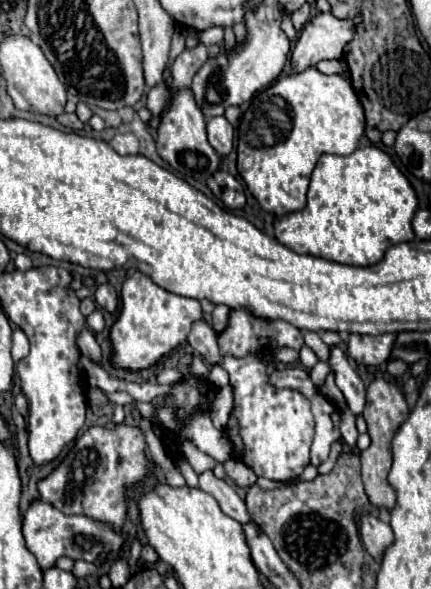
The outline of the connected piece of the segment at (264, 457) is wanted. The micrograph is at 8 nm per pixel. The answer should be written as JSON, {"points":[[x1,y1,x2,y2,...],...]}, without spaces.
{"points":[[196,321,188,335,190,347,202,355,206,363,222,365,230,375,230,387,234,391,234,409,232,415,238,419,240,437,244,443,242,461,258,475,274,481,284,481,302,473,310,463,310,445,314,437,314,415,310,401,298,389,280,389,268,383,266,363,256,355,248,353,246,357,220,355,216,343,216,333,208,321]]}

